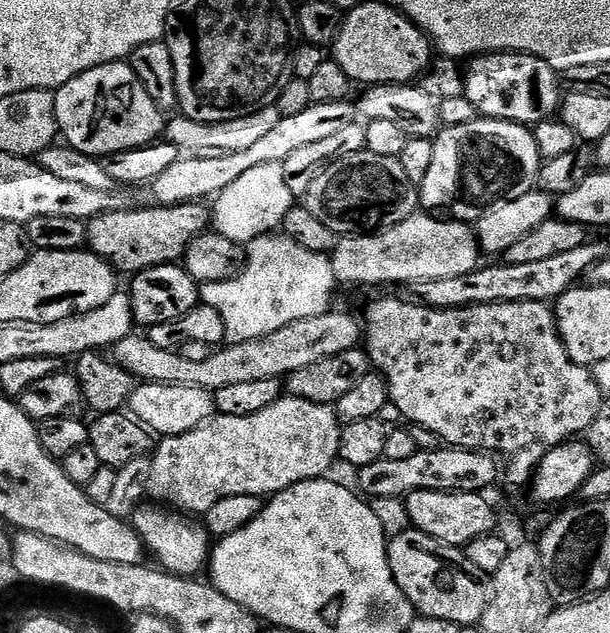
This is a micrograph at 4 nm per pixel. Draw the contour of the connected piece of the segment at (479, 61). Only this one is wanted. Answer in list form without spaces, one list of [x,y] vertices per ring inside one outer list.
[[[493,51],[475,56],[468,65],[464,96],[485,119],[505,119],[511,123],[535,125],[553,118],[562,106],[561,76],[555,67],[551,67],[545,59],[539,59],[537,55]]]

